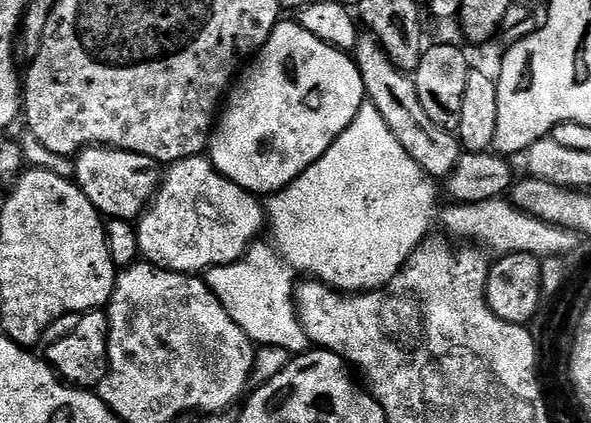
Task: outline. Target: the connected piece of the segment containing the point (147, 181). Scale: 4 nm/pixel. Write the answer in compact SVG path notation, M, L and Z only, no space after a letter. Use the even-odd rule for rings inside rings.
M88 146L79 151L74 164L74 181L107 220L138 219L155 199L165 173L164 167L149 156L141 156L128 150L112 150L110 146Z

